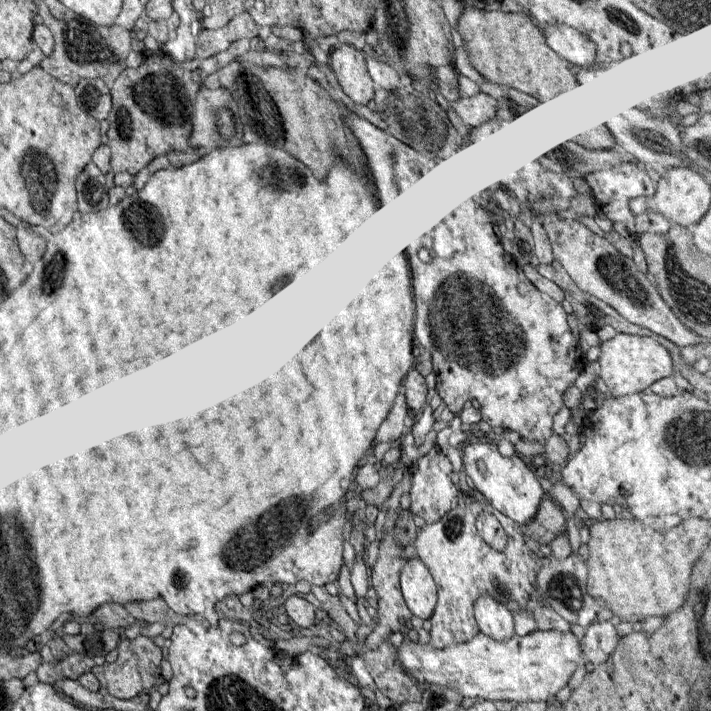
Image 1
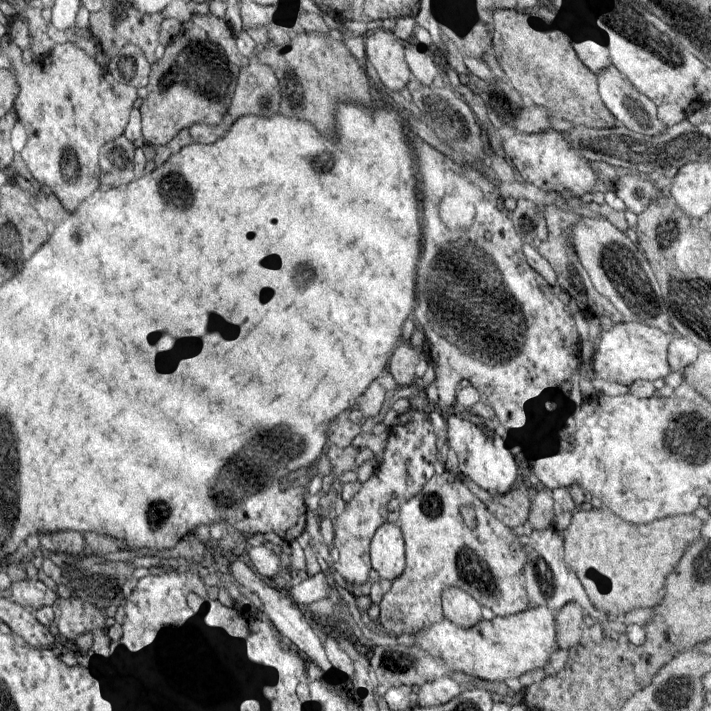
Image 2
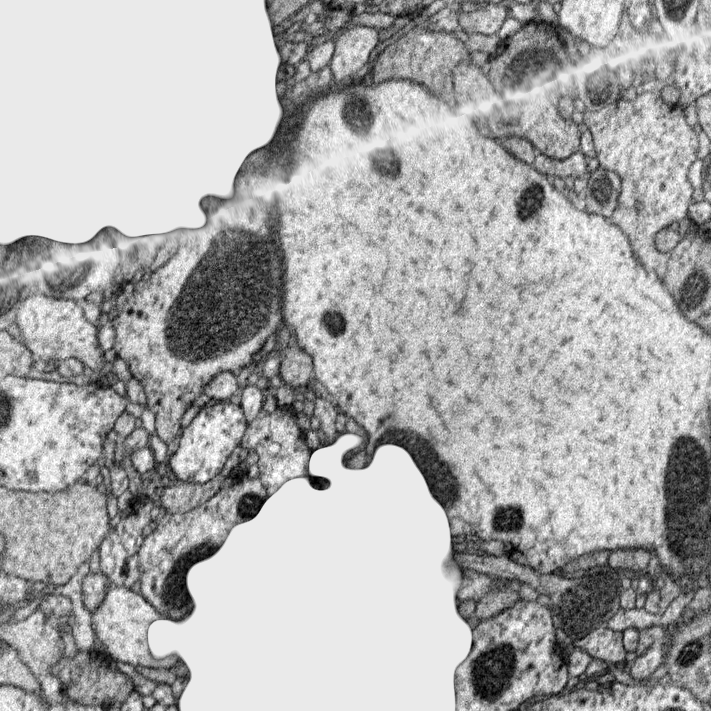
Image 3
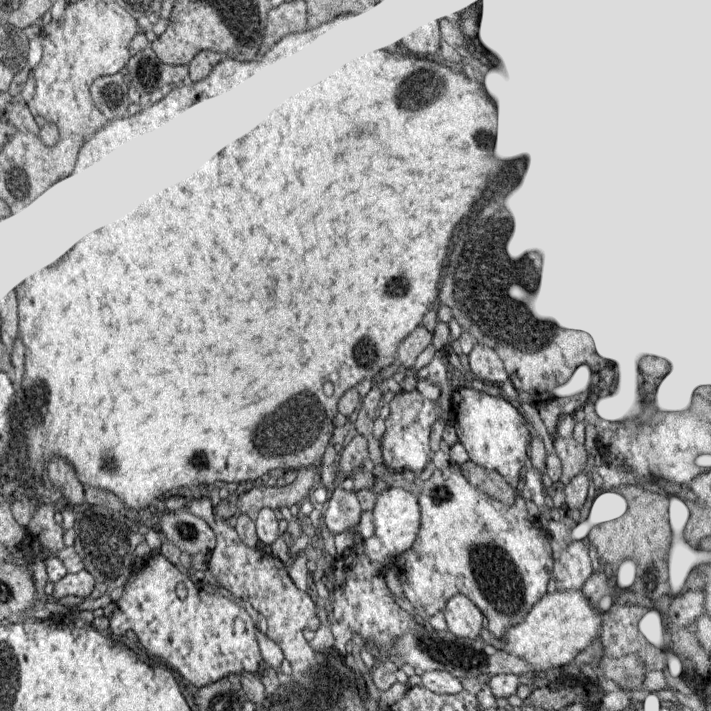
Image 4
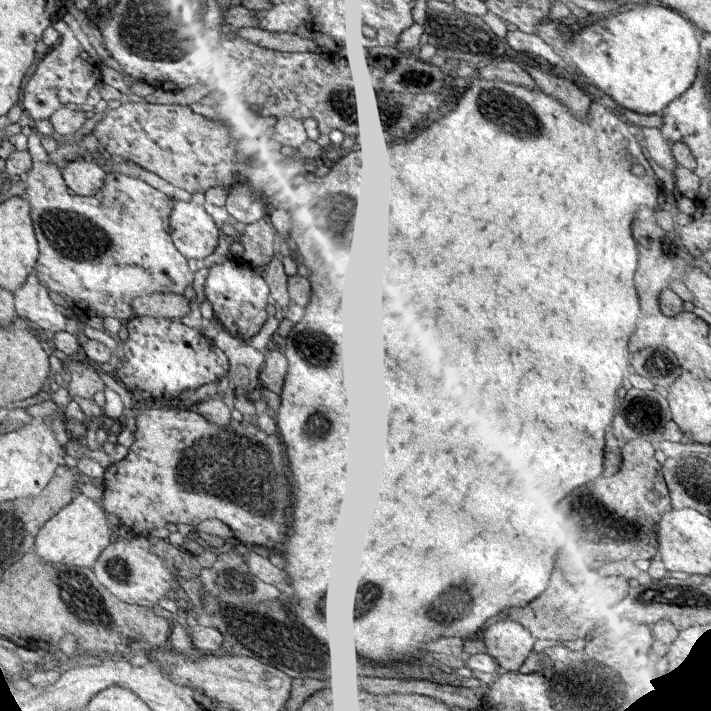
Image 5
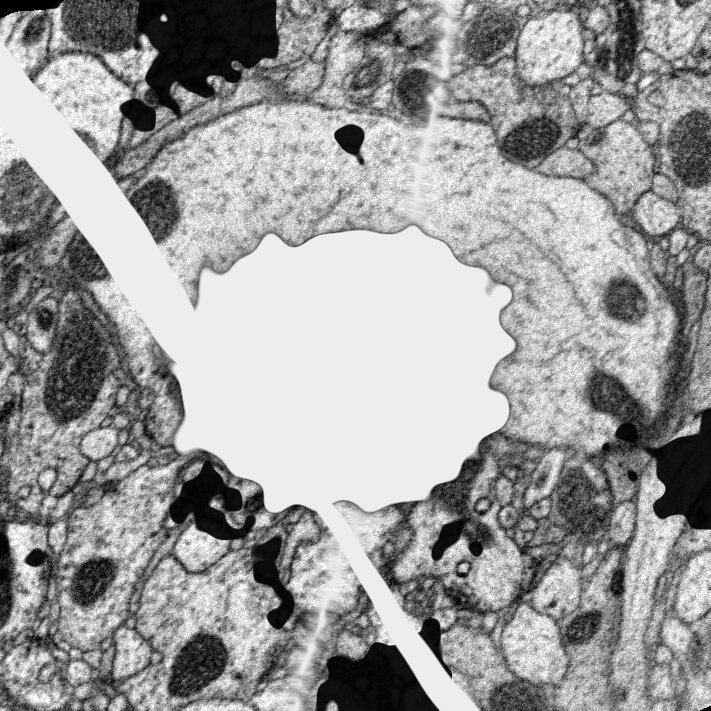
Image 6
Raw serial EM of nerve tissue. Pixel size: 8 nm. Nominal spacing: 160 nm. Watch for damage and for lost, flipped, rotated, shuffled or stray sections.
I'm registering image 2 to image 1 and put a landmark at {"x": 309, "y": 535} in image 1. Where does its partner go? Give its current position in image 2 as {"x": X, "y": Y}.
{"x": 274, "y": 481}

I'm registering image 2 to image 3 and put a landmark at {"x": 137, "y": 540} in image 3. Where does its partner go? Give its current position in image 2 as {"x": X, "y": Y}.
{"x": 549, "y": 556}

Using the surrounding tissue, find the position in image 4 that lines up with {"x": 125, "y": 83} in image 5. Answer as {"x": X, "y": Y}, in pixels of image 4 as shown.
{"x": 379, "y": 680}

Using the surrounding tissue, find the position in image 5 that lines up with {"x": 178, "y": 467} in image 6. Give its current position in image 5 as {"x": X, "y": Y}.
{"x": 266, "y": 213}

